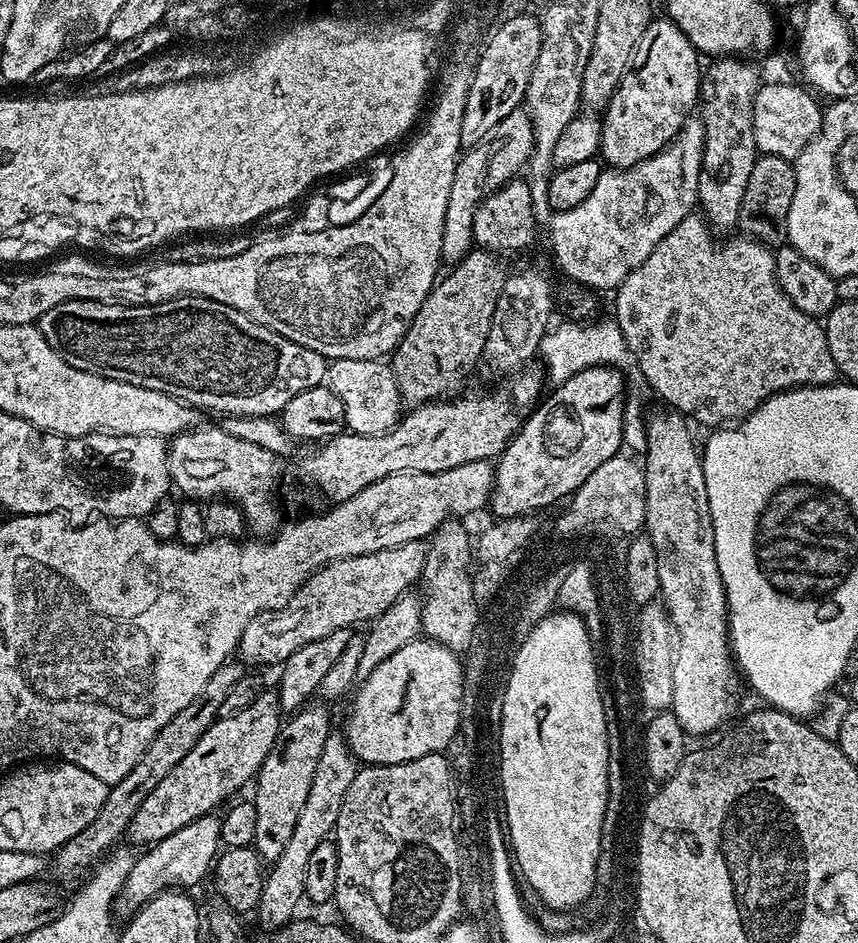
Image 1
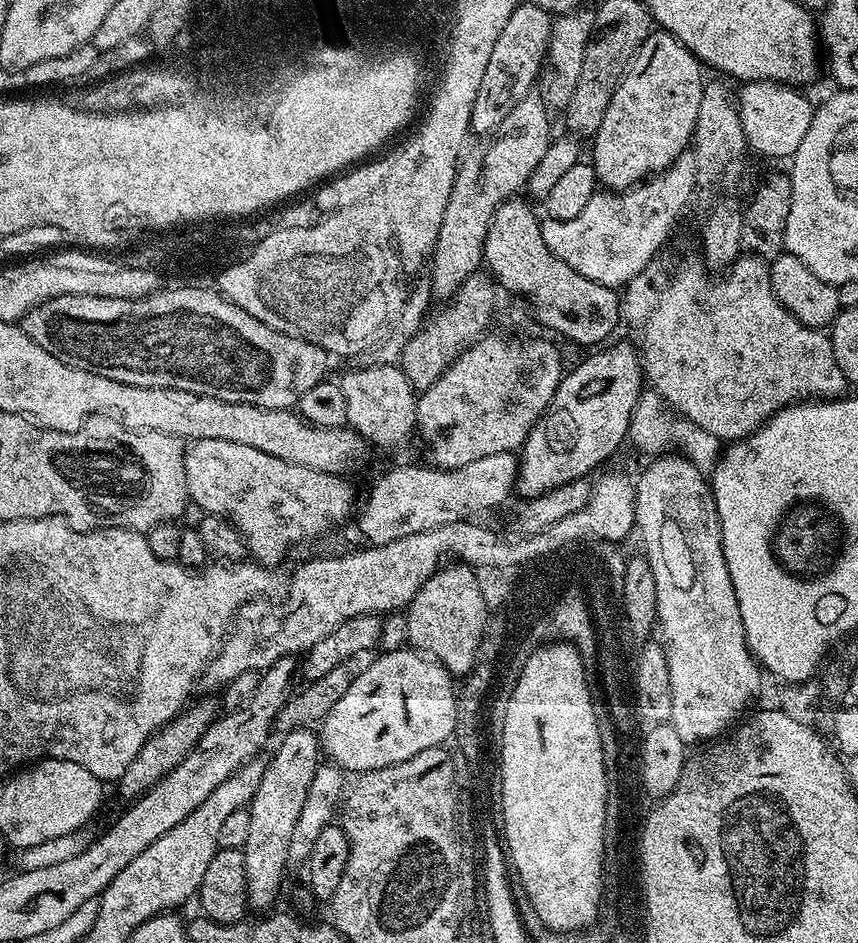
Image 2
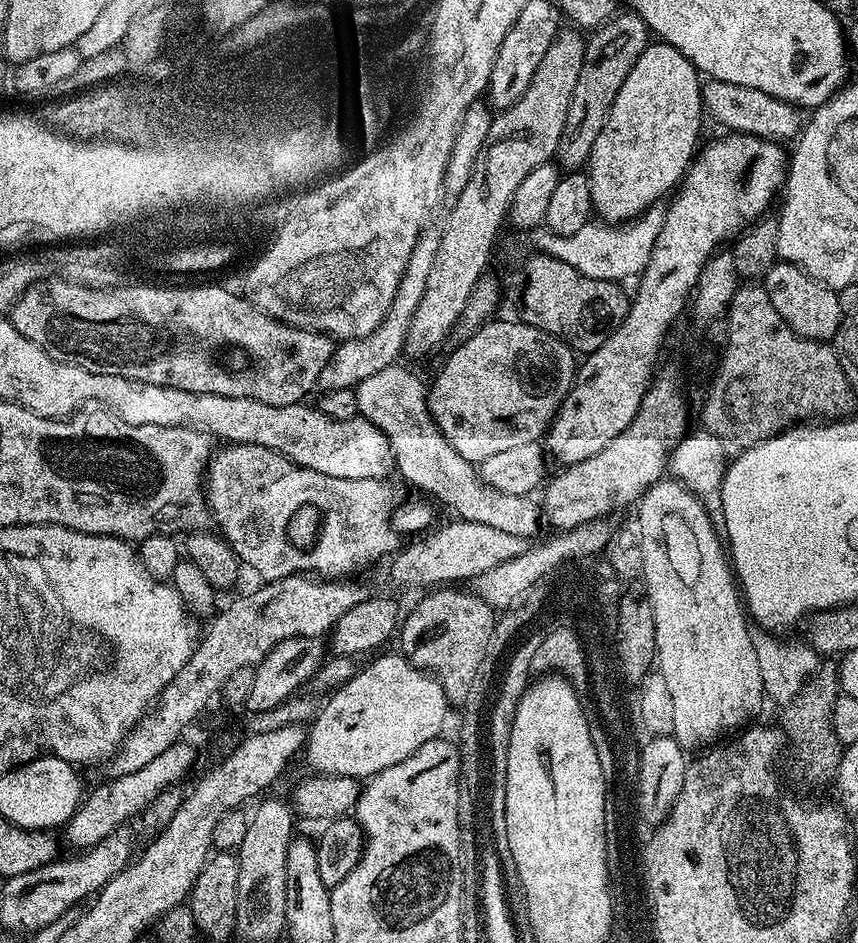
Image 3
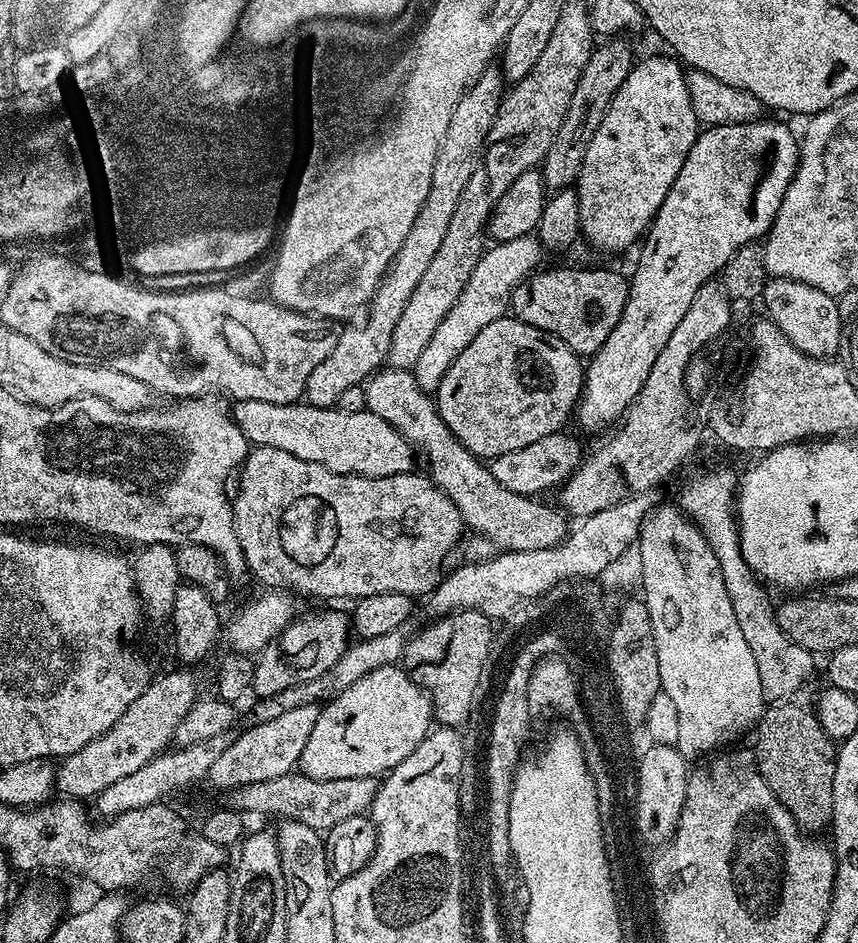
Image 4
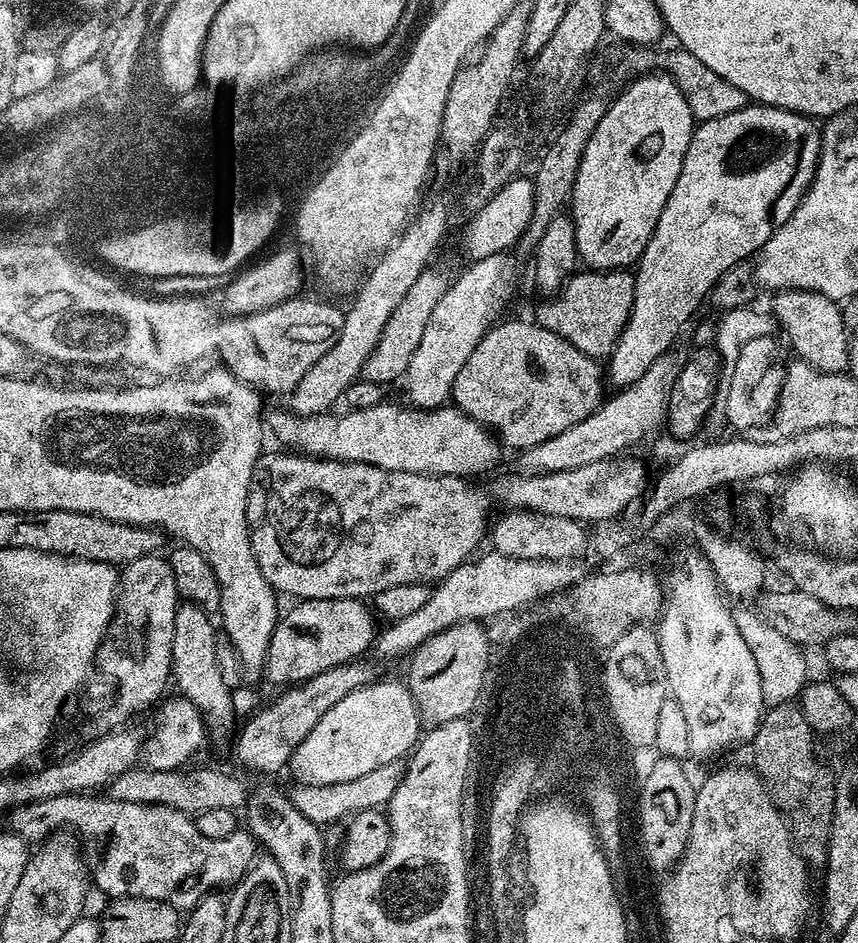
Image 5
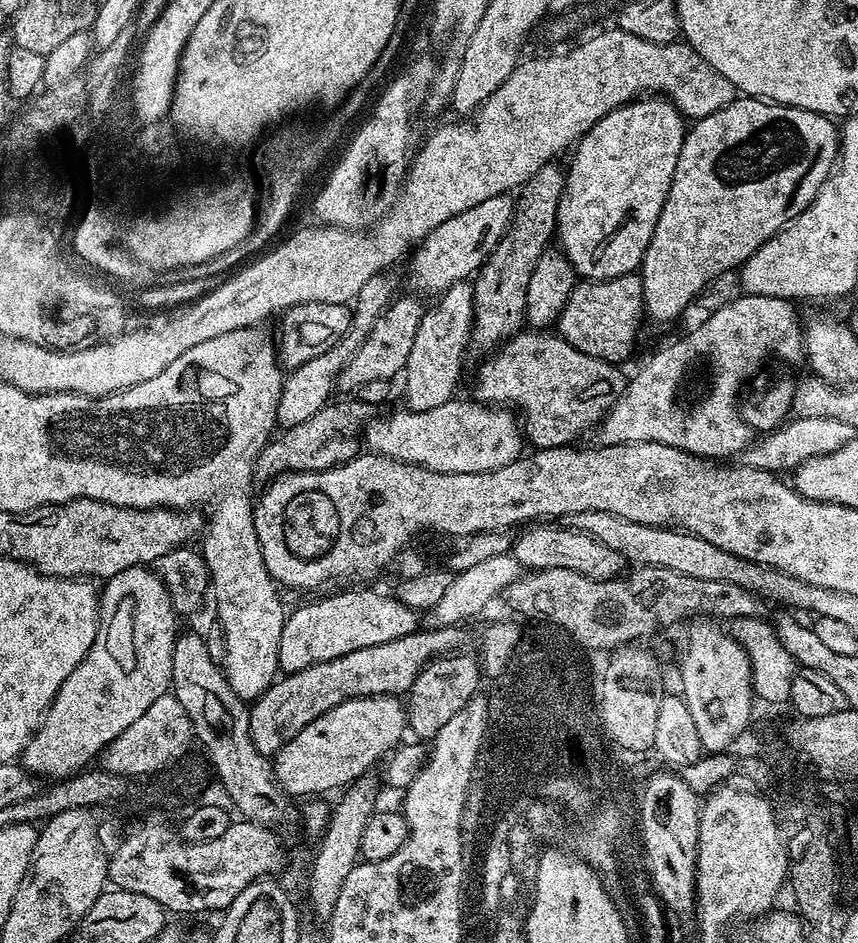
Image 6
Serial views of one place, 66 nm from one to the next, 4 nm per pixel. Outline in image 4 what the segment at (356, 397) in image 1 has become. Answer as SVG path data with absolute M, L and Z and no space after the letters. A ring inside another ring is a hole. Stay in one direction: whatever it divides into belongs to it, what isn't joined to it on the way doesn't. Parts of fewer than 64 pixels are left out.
M391 366L385 367L367 381L364 393L368 403L367 411L378 414L380 418L386 418L396 430L407 438L409 444L415 446L419 451L420 448L424 451L424 456L428 459L427 475L431 476L436 485L451 498L454 506L460 511L465 525L473 533L487 537L497 549L506 552L546 550L548 547L556 547L563 543L570 531L570 524L567 524L569 521L566 519L565 513L559 507L551 508L550 505L543 504L540 501L543 499L523 496L514 490L506 490L506 486L502 486L502 482L498 482L492 477L492 469L487 463L481 462L457 442L455 434L448 429L446 422L442 422L440 412L436 409L435 399L420 389L415 375L411 371Z

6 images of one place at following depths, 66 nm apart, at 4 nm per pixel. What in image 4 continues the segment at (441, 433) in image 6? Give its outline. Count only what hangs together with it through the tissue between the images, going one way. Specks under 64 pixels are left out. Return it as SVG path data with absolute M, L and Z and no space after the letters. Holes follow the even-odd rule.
M237 400L230 408L232 420L242 430L249 445L274 450L286 450L286 454L294 454L294 458L302 458L306 462L318 462L318 466L326 466L326 470L338 474L352 476L393 476L399 472L411 472L413 445L407 438L390 424L386 418L370 411L344 412L340 407L319 408L307 402L295 404L275 404L274 402L258 402L257 400Z

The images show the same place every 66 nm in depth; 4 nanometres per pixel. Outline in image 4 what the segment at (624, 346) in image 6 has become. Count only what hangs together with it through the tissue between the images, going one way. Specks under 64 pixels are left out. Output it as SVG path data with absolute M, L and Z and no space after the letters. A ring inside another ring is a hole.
M546 268L529 276L525 283L520 284L514 290L511 311L517 320L533 324L534 326L538 326L538 330L546 330L550 334L562 338L562 342L566 342L566 346L570 346L570 350L574 350L577 356L581 358L591 357L592 353L596 352L606 342L606 338L610 338L610 330L614 330L614 326L618 326L618 318L622 318L624 307L626 306L626 298L628 297L630 287L629 281L625 277L623 280L612 268Z

